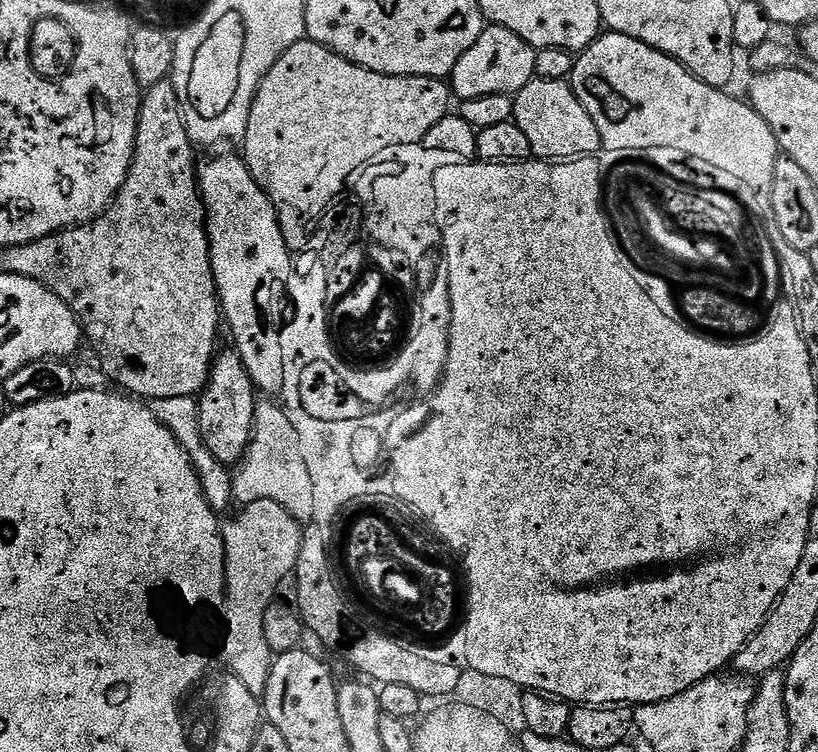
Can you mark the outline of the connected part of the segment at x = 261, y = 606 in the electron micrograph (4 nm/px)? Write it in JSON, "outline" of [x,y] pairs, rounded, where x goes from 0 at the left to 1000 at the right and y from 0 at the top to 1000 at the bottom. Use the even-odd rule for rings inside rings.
{"outline":[[[309,665],[302,672],[303,676],[295,684],[293,691],[284,691],[273,698],[271,711],[274,714],[274,802],[271,805],[271,819],[274,814],[274,883],[282,898],[291,900],[297,910],[301,911],[301,918],[306,918],[306,923],[311,923],[315,927],[322,927],[325,918],[325,907],[330,902],[330,891],[333,890],[333,880],[335,876],[335,868],[333,867],[330,858],[325,854],[324,839],[322,836],[322,818],[325,814],[325,809],[339,797],[337,781],[346,774],[347,766],[356,767],[362,758],[362,749],[364,747],[364,737],[367,729],[370,725],[372,710],[369,706],[368,693],[359,690],[355,682],[351,681],[345,673],[340,673],[340,668],[330,668],[329,665]]]}

